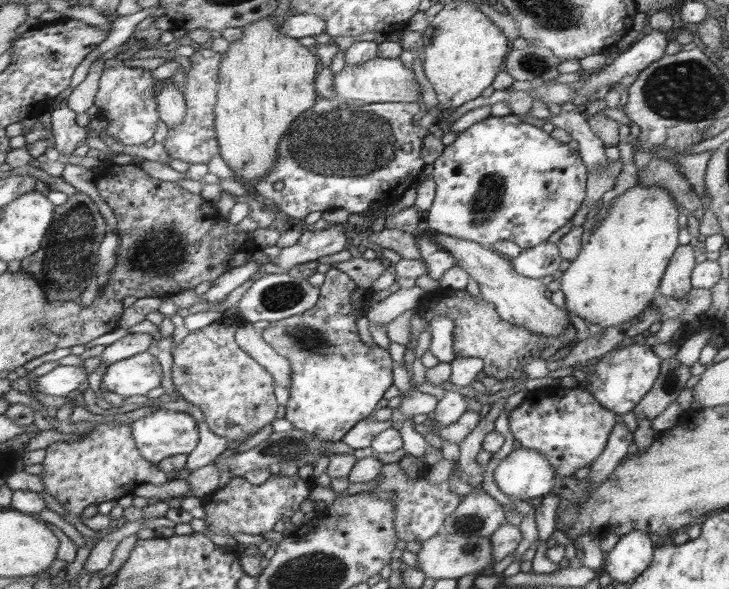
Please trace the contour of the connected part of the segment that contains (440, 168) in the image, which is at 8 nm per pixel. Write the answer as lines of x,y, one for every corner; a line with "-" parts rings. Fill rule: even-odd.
514,114
503,117
490,115
490,117
471,125
463,132
459,132
454,142
449,146
445,146
444,152
440,154
433,165
434,172
431,177
436,181
436,198
433,200
433,206
428,209
426,224
435,232
452,235
464,240
473,240
487,248
491,248
492,244
499,240
512,241
523,249
537,247
538,244
545,243
556,230
562,228
566,222
570,222
570,219
578,212
580,204
586,198
588,170
584,166
584,161
580,158
580,155
570,148
569,143
564,144
550,136
550,134
542,132
538,125
520,122

